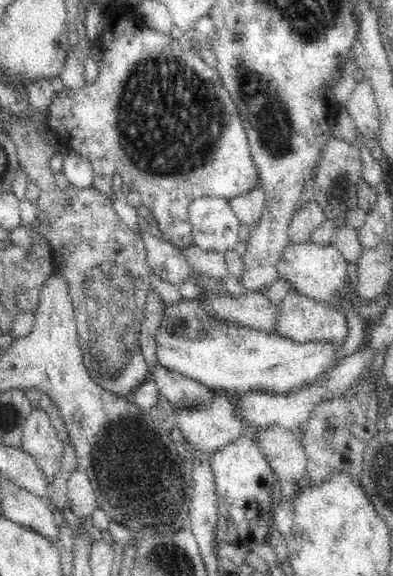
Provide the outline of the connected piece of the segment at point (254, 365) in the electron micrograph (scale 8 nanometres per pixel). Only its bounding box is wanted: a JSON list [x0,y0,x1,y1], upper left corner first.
[155,299,342,398]

